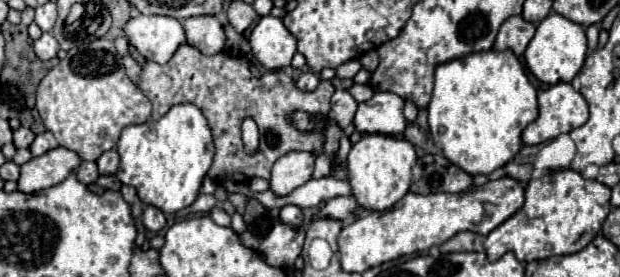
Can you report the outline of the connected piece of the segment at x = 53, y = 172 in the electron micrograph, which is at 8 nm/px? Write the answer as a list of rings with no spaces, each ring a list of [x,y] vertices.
[[[57,147],[41,157],[33,157],[25,165],[21,165],[17,191],[35,193],[59,185],[71,171],[79,167],[79,163],[81,163],[79,155],[65,147]]]

